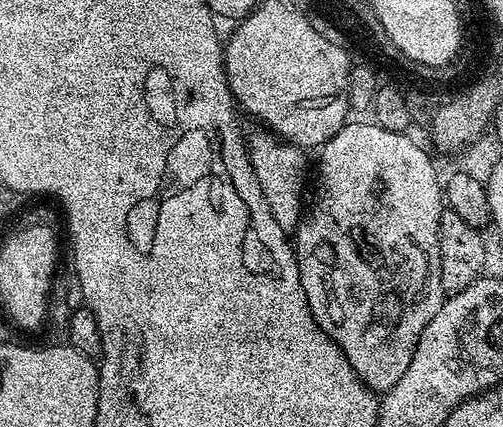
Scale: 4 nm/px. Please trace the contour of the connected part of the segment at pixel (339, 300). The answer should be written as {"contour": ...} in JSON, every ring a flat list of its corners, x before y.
{"contour":[[354,120,352,123,345,124,326,145,320,146,320,153,317,173,321,176,321,190,318,191,313,206,310,209,308,206,307,212,298,221,295,230,299,279,303,283,303,291,307,295,307,303,311,307,311,315,315,323,319,323,322,331,341,348,343,355,347,355,347,359,357,370,361,380,374,393,384,395,388,389,395,387,395,383,399,383,399,379,403,379,407,367,411,367,411,359,415,355,415,349,423,331,431,323,431,319,435,319,439,307,445,302,447,296,441,282,441,252,439,251,439,219,443,212,443,185,432,158,425,150,417,146,408,135,387,131,376,123,365,124]]}

